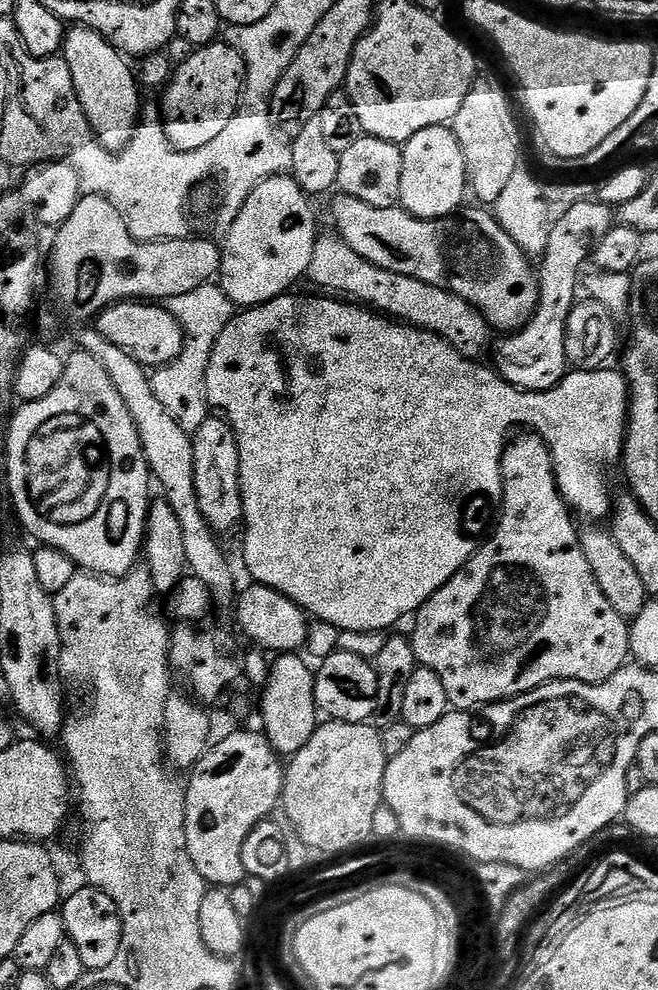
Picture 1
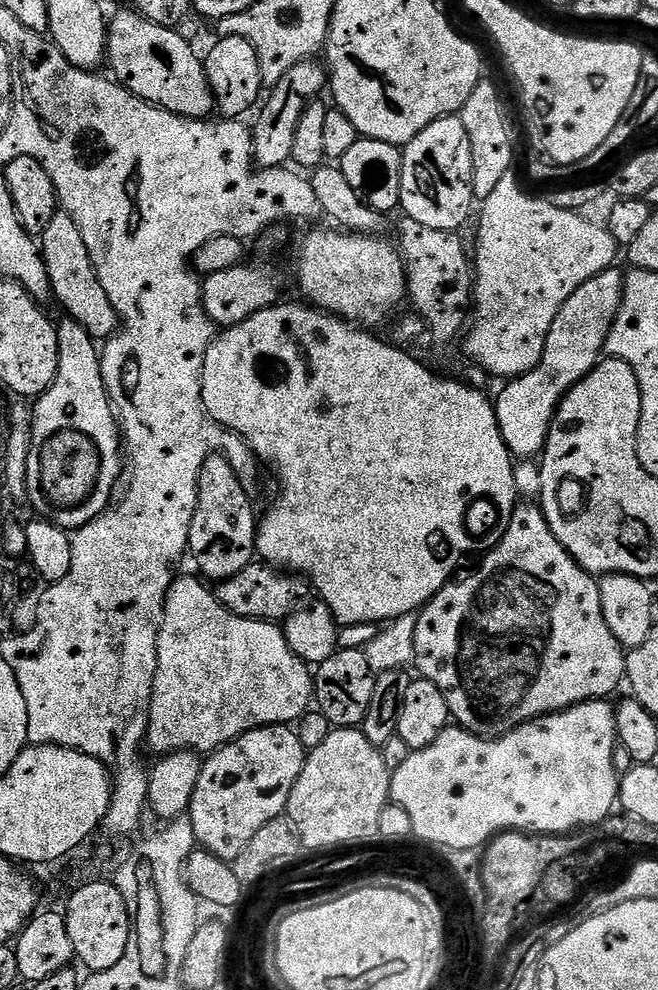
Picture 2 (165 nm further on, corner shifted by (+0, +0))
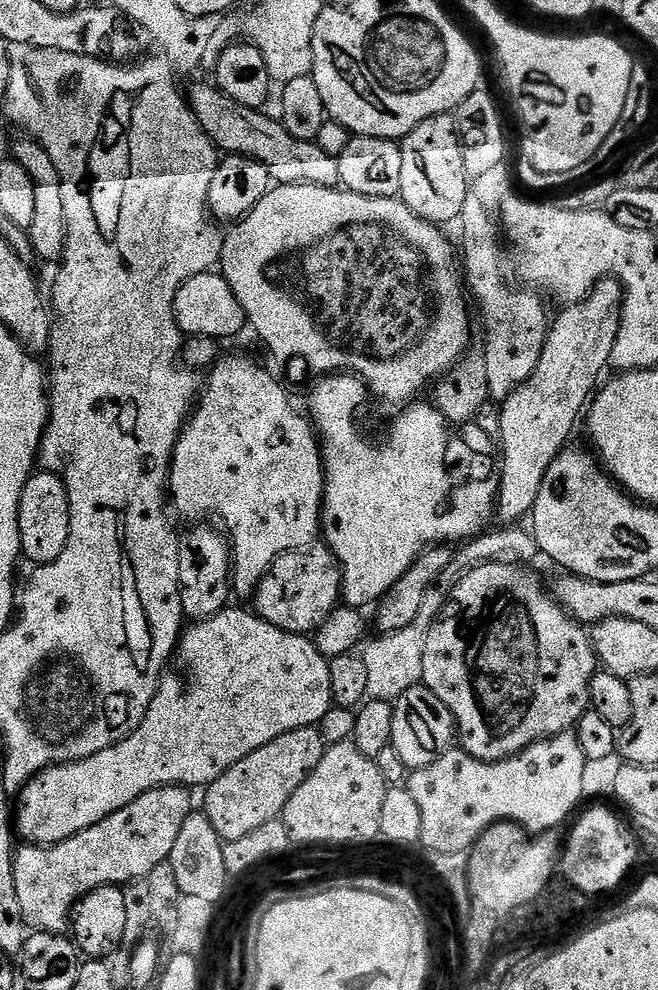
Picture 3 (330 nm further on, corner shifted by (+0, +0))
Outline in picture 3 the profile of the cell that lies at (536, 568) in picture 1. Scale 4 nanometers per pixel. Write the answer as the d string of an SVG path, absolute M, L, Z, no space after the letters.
M499 562L475 568L458 582L426 634L423 687L446 702L456 722L459 747L479 760L505 760L540 740L572 732L592 702L590 686L598 661L589 629L544 589L532 570Z

